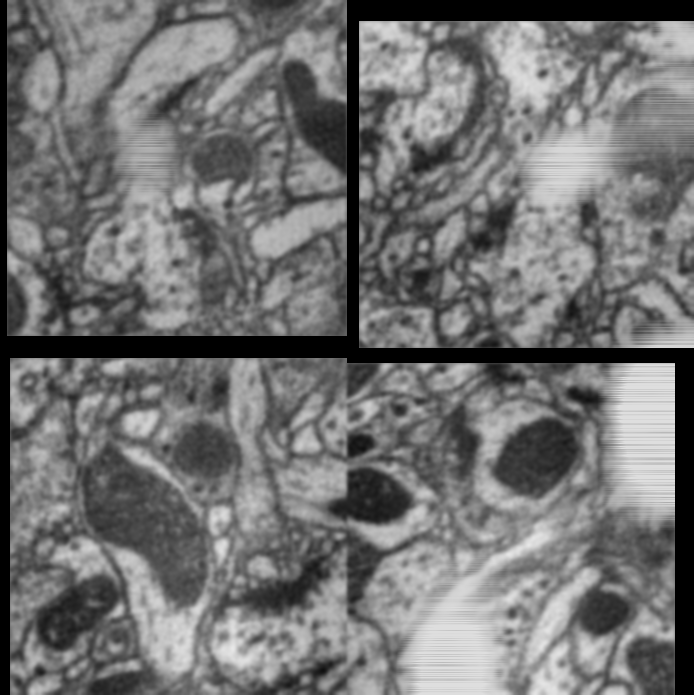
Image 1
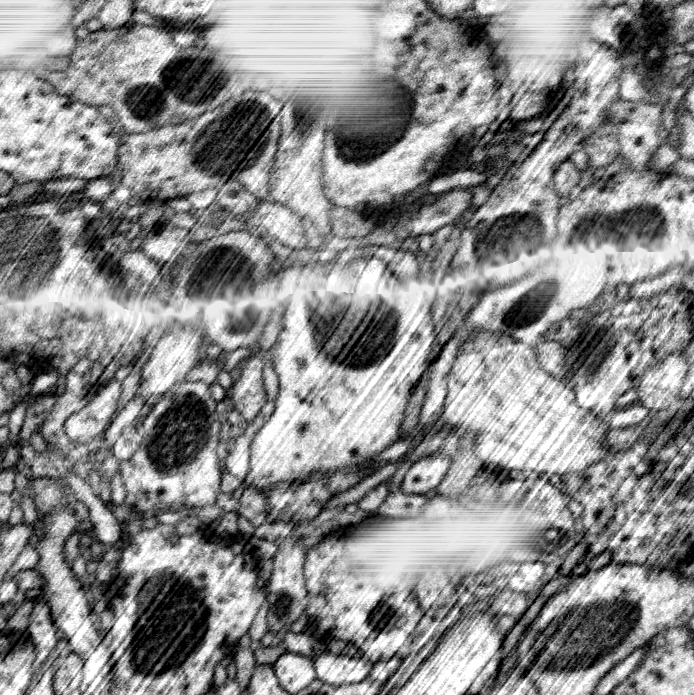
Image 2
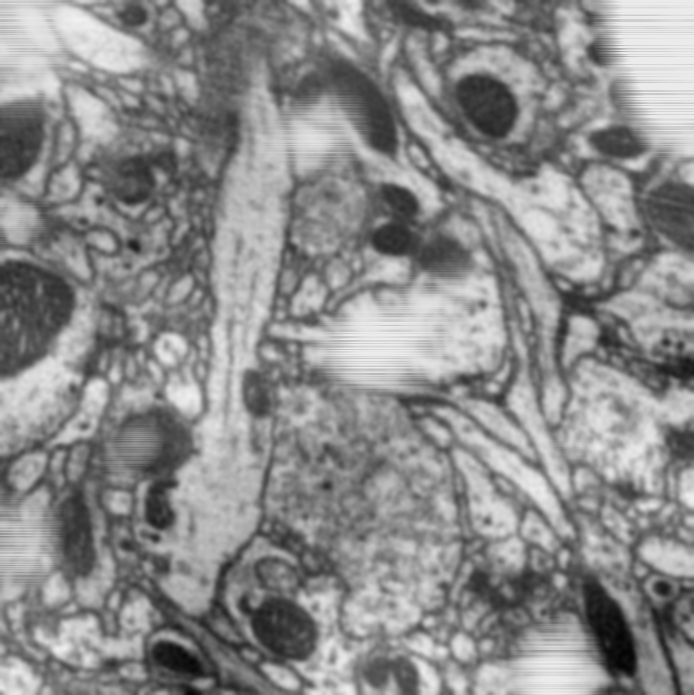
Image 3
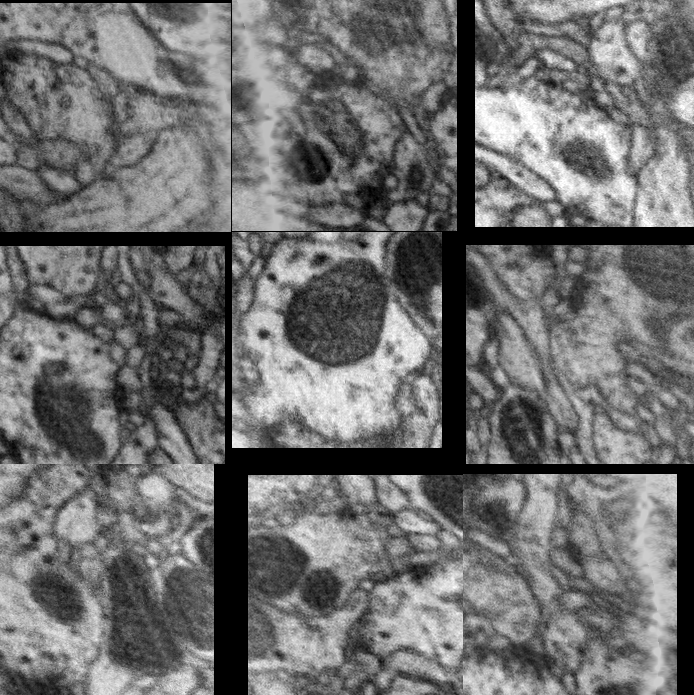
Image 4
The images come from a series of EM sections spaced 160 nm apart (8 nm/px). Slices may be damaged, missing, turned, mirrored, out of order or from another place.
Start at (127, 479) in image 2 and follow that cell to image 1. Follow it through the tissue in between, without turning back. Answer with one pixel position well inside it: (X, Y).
(537, 75)

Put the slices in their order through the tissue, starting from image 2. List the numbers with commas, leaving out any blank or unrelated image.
2, 4, 1, 3

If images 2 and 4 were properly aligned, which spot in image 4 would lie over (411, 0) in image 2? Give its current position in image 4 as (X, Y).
(23, 471)

